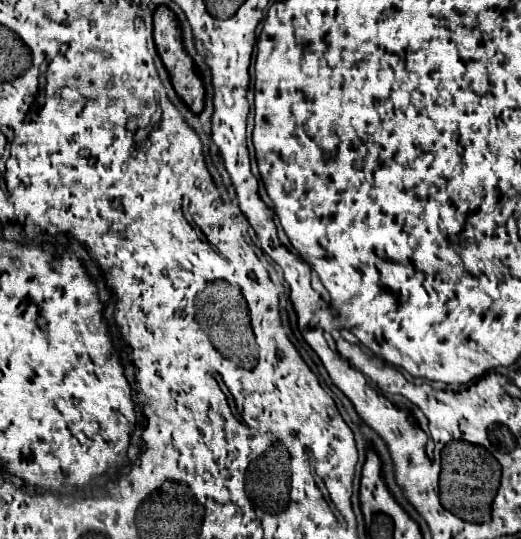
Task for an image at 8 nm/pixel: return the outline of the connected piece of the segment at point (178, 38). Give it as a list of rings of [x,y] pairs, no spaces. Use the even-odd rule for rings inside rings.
[[[164,5],[156,7],[156,11],[154,11],[154,43],[156,43],[156,51],[158,51],[166,71],[170,75],[174,91],[190,107],[190,111],[194,115],[198,115],[202,111],[202,107],[204,107],[204,85],[202,85],[202,79],[198,77],[198,73],[194,71],[192,59],[188,57],[188,53],[182,47],[182,33],[180,33],[178,21],[176,21],[174,13]]]

